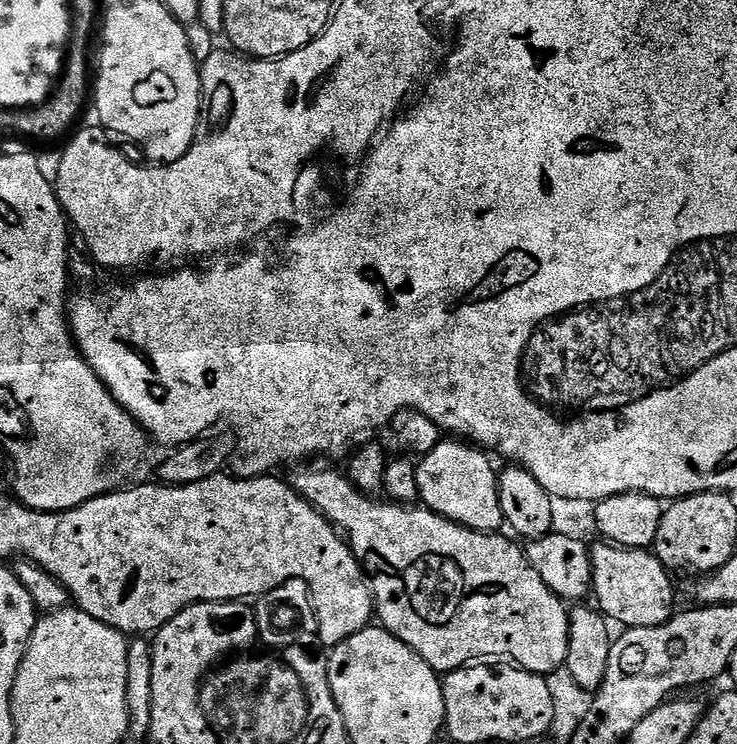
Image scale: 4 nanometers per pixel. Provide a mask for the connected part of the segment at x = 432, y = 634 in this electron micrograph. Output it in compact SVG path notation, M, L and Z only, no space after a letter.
M312 468L309 472L300 472L297 474L296 480L294 479L294 487L316 511L321 512L341 533L346 534L352 553L360 561L367 579L370 581L374 597L374 612L384 631L391 632L403 644L413 648L431 668L436 669L437 673L447 674L453 672L456 668L463 668L473 662L492 658L488 656L509 656L512 659L509 661L513 665L525 668L527 672L537 674L549 674L567 665L569 609L566 607L565 601L555 596L546 586L546 582L542 582L542 578L538 578L536 570L530 566L530 562L524 556L524 548L515 539L512 539L513 541L507 540L504 534L475 532L469 528L464 528L461 524L450 522L423 506L405 506L395 502L375 504L375 499L369 498L360 492L343 471L335 472L332 468Z

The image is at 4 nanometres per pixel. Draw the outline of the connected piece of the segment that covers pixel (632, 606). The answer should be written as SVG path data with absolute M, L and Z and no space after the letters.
M599 542L592 544L592 587L591 591L596 592L595 603L599 611L603 613L609 621L624 624L625 629L629 628L649 628L650 626L662 626L668 623L674 615L672 608L672 580L668 569L662 566L662 562L651 551L642 548L619 548L616 544Z

